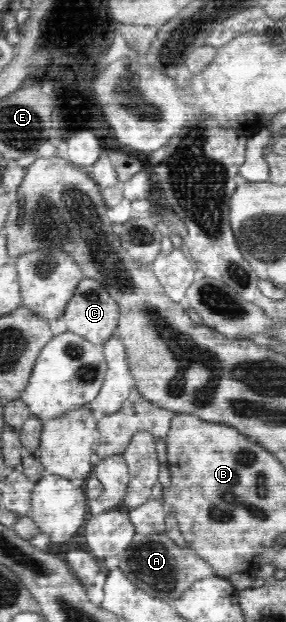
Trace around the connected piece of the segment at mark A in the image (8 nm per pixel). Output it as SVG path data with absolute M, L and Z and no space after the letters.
M153 533L135 541L119 555L121 571L125 573L131 583L159 599L166 599L169 603L179 599L197 581L207 577L216 577L213 568L190 546L181 548L175 544L167 534Z

